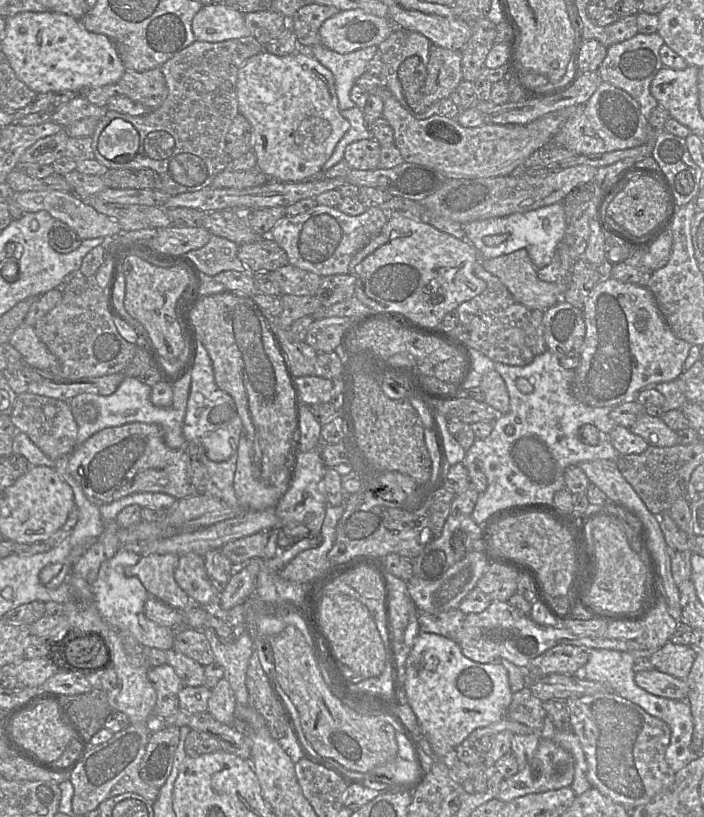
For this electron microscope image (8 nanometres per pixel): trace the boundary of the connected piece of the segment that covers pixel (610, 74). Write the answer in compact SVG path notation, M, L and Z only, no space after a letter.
M637 33L628 40L609 46L606 57L597 69L602 82L607 82L625 91L638 102L641 115L647 121L652 109L658 106L657 100L650 92L650 84L663 67L659 55L660 47L663 44L664 40L658 33Z

